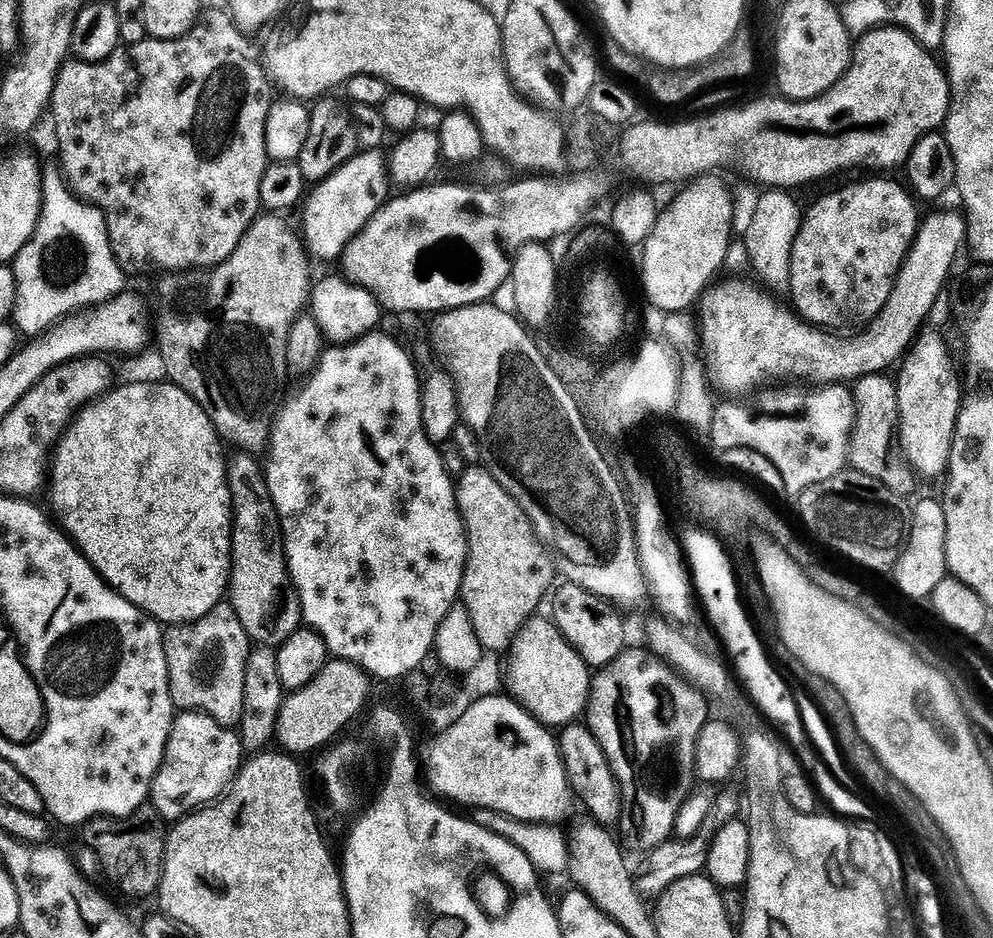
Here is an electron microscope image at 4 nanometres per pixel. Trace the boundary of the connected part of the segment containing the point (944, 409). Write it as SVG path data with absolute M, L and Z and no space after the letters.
M921 335L913 345L911 352L903 361L904 370L898 375L897 399L898 408L902 410L898 436L902 438L904 448L915 468L926 478L938 478L946 470L952 456L952 446L956 443L959 431L960 411L964 405L962 382L957 374L950 368L945 342L938 336Z

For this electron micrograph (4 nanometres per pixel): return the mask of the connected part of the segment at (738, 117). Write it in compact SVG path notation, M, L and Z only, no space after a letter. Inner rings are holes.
M881 26L878 28L873 28L871 32L863 33L863 35L859 37L858 43L854 48L852 67L848 69L848 72L843 76L842 79L840 79L840 81L838 81L837 84L835 84L834 87L832 87L832 89L830 89L829 92L824 92L816 100L790 100L787 98L779 98L780 100L756 100L753 102L753 104L744 104L741 106L741 108L728 108L725 110L725 112L716 112L713 114L713 116L702 117L701 120L684 120L681 122L681 124L678 124L678 122L668 122L668 152L664 152L664 160L660 160L660 186L680 186L684 184L680 176L672 176L672 168L692 168L692 172L697 172L699 177L703 177L705 174L715 173L717 171L715 168L728 168L731 166L731 164L737 164L738 167L745 168L745 170L748 171L758 183L768 184L764 186L767 186L769 189L796 190L794 188L800 188L803 186L803 184L812 184L815 182L815 180L824 180L827 178L827 176L836 176L839 174L839 172L848 172L851 170L851 168L860 168L863 166L863 164L869 164L869 166L872 168L896 168L899 166L899 164L900 167L907 165L908 159L911 158L912 151L914 151L916 144L919 143L924 136L928 136L945 127L948 114L952 111L952 106L954 103L952 98L952 86L948 83L947 71L945 71L945 69L942 67L941 61L939 64L939 62L936 61L935 58L932 57L922 45L919 44L919 42L921 41L917 39L912 32L905 30L900 26Z

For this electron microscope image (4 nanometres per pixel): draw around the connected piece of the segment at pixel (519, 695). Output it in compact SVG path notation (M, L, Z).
M530 619L512 641L506 656L506 688L541 724L560 730L585 715L594 676L580 653L560 633L556 621L538 619Z

